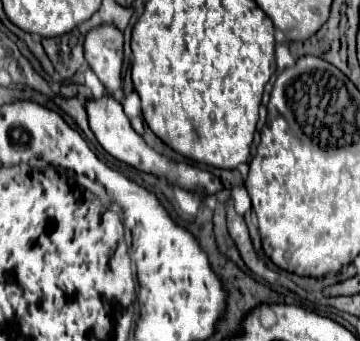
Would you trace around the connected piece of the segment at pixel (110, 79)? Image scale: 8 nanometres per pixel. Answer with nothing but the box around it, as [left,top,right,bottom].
[85,25,123,95]

